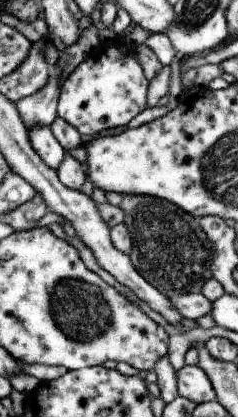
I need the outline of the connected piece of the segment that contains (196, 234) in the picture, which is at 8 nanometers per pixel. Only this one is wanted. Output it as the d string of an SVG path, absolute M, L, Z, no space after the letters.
M123 195L119 208L123 209L123 213L126 214L124 225L132 235L133 248L127 255L129 259L132 259L137 273L173 303L177 301L179 295L201 292L202 282L212 278L209 271L212 259L211 244L208 239L204 238L201 227L195 223L194 217L169 201L145 197L145 195Z

